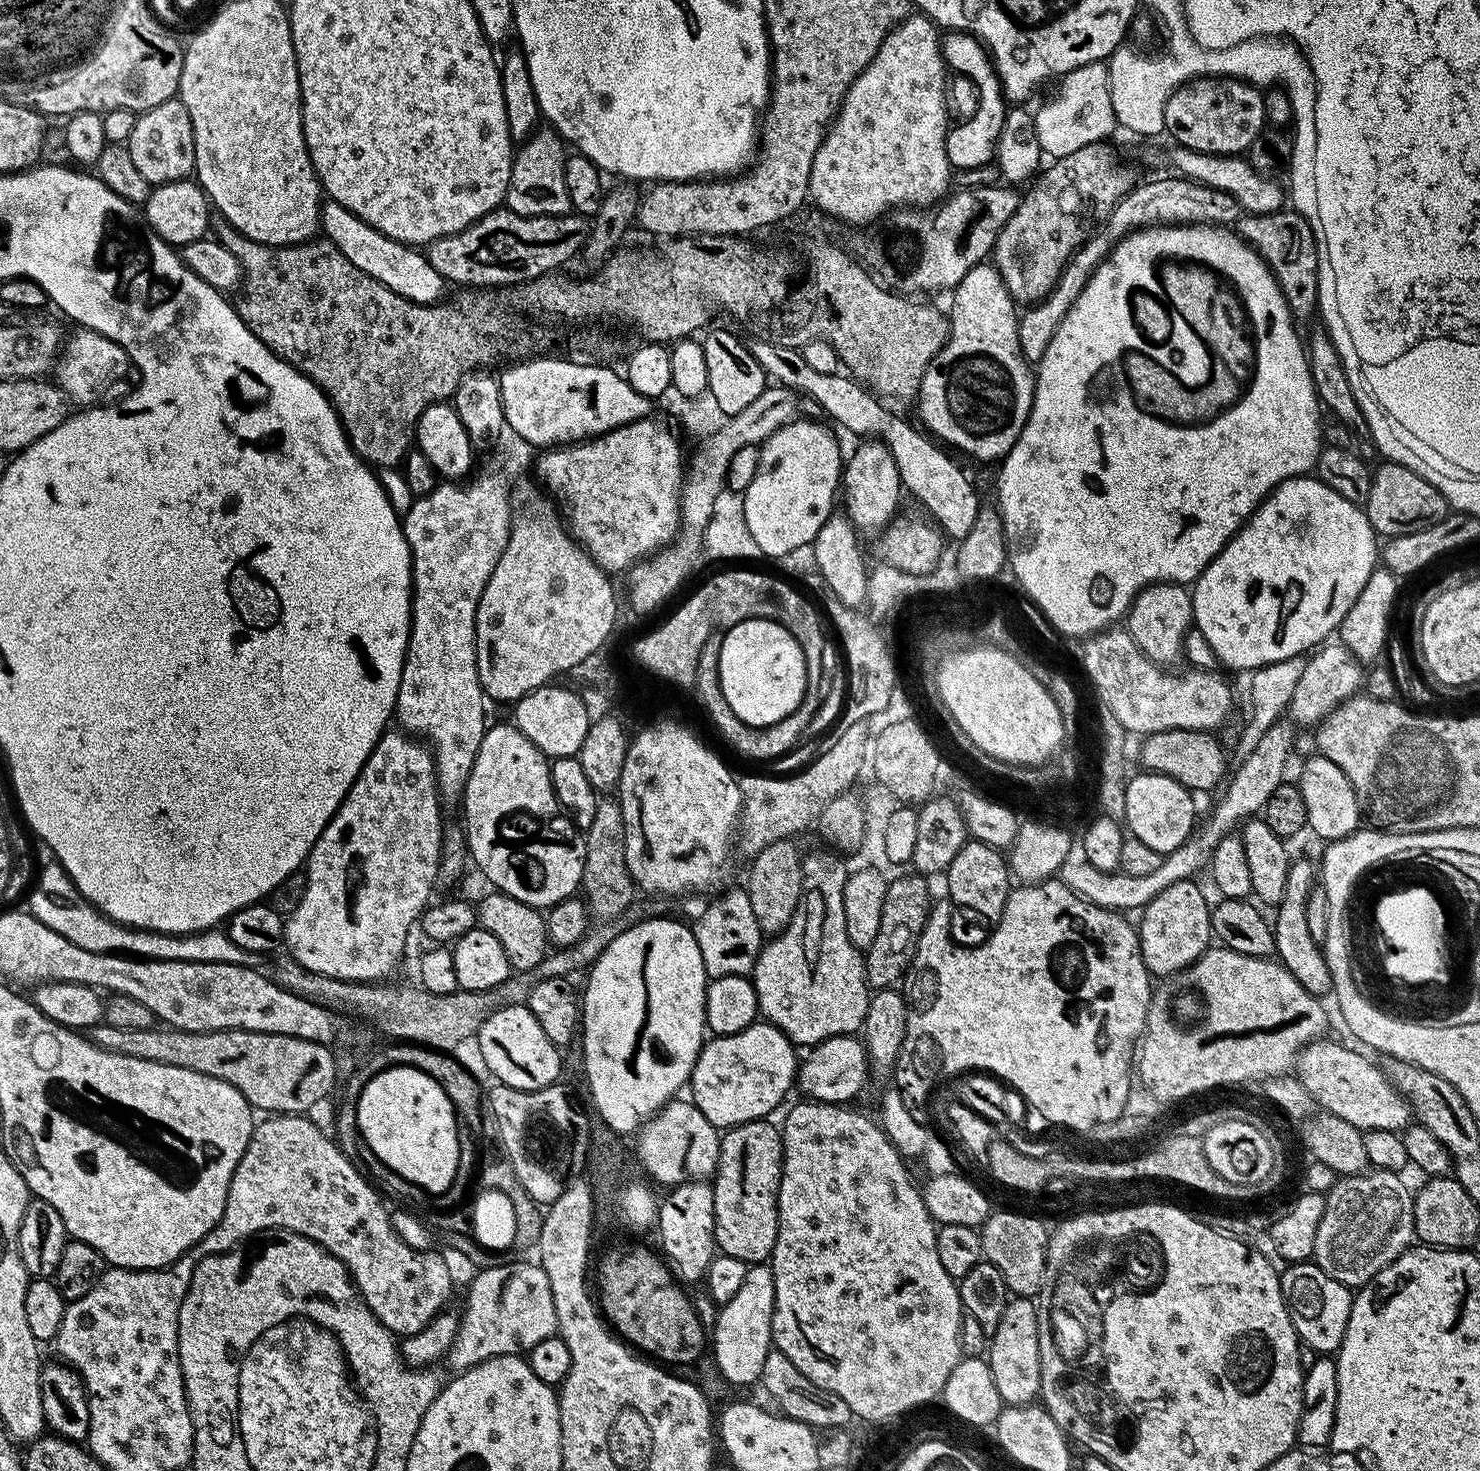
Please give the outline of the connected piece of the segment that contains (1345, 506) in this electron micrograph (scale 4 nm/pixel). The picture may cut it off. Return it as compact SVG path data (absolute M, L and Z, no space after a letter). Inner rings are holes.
M1312 474L1284 480L1262 501L1254 515L1248 519L1247 524L1233 536L1232 541L1216 555L1216 558L1204 567L1204 573L1194 581L1194 587L1190 592L1194 627L1205 635L1217 661L1221 665L1225 664L1228 668L1255 670L1266 667L1268 664L1282 662L1283 659L1304 656L1308 652L1306 651L1307 648L1312 650L1323 645L1329 639L1327 636L1331 632L1333 635L1339 629L1340 623L1344 621L1350 610L1350 606L1354 606L1358 594L1362 594L1370 574L1378 567L1378 544L1376 548L1376 541L1378 541L1378 535L1372 528L1365 509L1361 505L1346 502L1346 498L1342 498L1342 494L1334 494L1334 490L1330 490L1330 486L1326 486Z

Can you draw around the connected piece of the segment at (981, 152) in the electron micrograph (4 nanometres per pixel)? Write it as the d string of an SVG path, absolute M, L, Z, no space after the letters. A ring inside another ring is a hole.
M951 29L941 35L940 52L945 67L970 79L977 90L976 112L970 118L963 119L957 127L955 125L949 129L946 142L947 160L955 171L978 169L992 164L997 155L998 140L1008 113L1008 102L1000 76L996 72L996 65L993 64L987 47L979 39L959 29Z

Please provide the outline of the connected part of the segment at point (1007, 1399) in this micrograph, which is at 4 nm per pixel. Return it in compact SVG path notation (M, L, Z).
M1012 1298L1002 1311L997 1329L988 1342L986 1359L990 1366L990 1374L994 1374L994 1386L998 1386L1001 1401L1008 1406L1028 1406L1039 1397L1042 1366L1038 1350L1038 1305L1032 1298Z

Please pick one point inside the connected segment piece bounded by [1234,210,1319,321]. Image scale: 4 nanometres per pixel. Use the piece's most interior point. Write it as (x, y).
(1284, 239)

